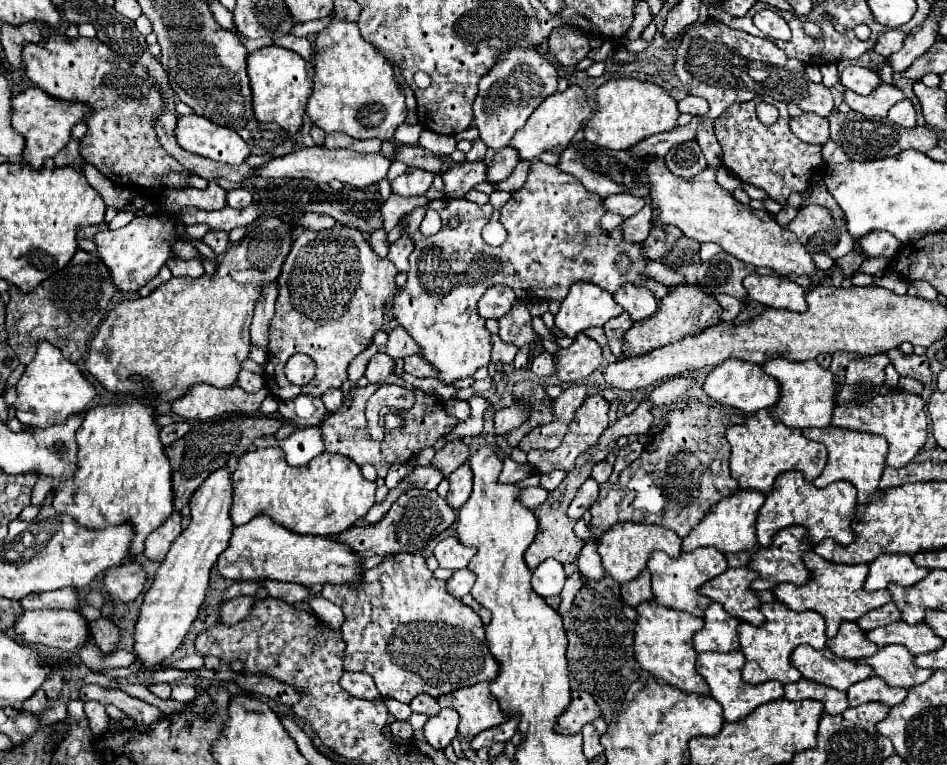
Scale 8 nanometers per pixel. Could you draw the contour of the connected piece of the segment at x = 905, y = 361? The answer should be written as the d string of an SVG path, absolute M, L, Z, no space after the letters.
M891 349L887 351L887 357L891 359L891 365L897 369L901 377L913 377L921 381L925 387L929 387L931 371L927 355L903 355L899 349Z

